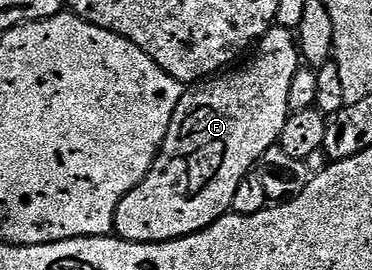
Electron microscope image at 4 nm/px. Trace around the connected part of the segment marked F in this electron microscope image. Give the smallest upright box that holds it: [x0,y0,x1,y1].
[114,27,301,241]

